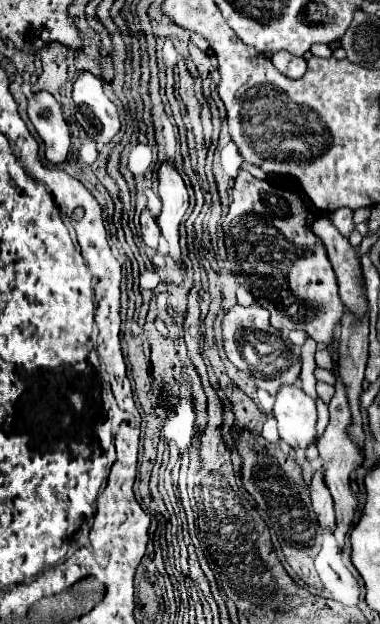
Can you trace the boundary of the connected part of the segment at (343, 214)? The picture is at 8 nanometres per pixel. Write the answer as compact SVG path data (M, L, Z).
M337 209L329 215L329 219L345 237L351 235L353 231L353 211L351 209Z

